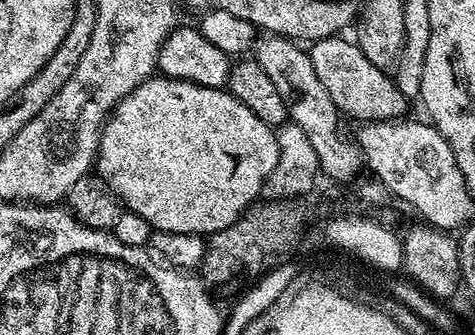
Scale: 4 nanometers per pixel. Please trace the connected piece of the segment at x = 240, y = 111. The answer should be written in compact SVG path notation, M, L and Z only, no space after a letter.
M155 74L140 86L136 86L132 94L125 96L110 113L109 120L103 124L102 137L98 143L96 172L108 185L110 192L124 205L125 211L140 214L140 218L144 218L144 222L148 222L153 231L205 237L209 233L224 230L232 222L239 220L242 213L262 196L262 187L270 179L272 170L276 170L277 161L278 138L275 129L256 118L256 114L252 114L252 110L248 110L248 106L244 106L244 102L240 102L226 88L209 88L187 80L173 80L170 76Z

